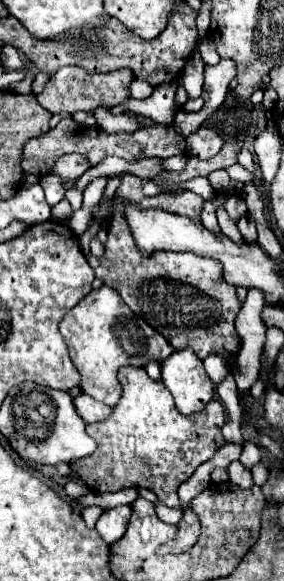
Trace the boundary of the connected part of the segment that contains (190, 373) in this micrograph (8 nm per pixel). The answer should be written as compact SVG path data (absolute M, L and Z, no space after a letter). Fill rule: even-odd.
M177 350L169 358L161 362L161 374L163 374L163 384L175 398L175 406L181 414L197 414L201 412L213 398L215 398L215 384L207 376L203 362L195 356L193 350Z

